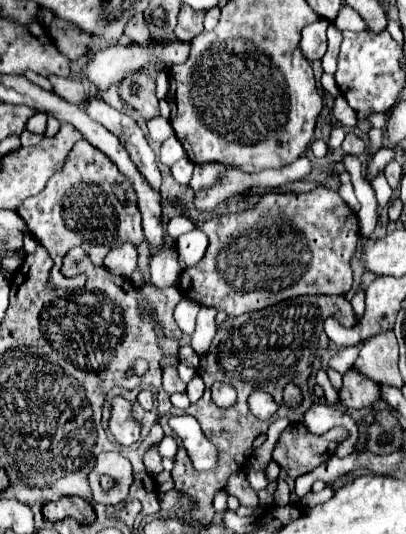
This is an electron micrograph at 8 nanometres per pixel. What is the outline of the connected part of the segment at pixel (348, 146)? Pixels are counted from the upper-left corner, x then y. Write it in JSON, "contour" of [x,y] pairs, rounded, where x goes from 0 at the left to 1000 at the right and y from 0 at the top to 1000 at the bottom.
{"contour":[[[857,247],[857,251],[852,251],[852,258],[847,258],[847,266],[842,266],[842,281],[847,281],[852,288],[887,292],[887,288],[901,281],[901,270],[897,270],[897,262],[892,262],[892,258],[882,258],[877,251]]]}

